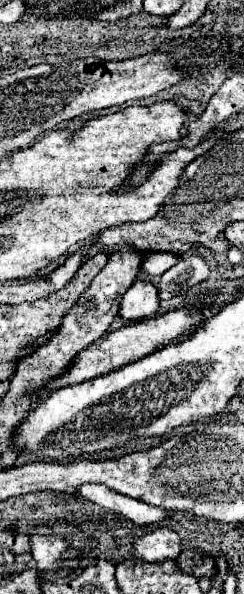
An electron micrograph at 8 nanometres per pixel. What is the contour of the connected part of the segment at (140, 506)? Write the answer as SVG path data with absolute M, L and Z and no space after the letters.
M85 484L77 490L77 494L87 498L89 502L99 504L107 512L111 512L123 520L131 520L137 526L151 526L161 520L169 520L175 514L175 510L167 510L167 508L139 502L135 498L127 498L101 484Z

